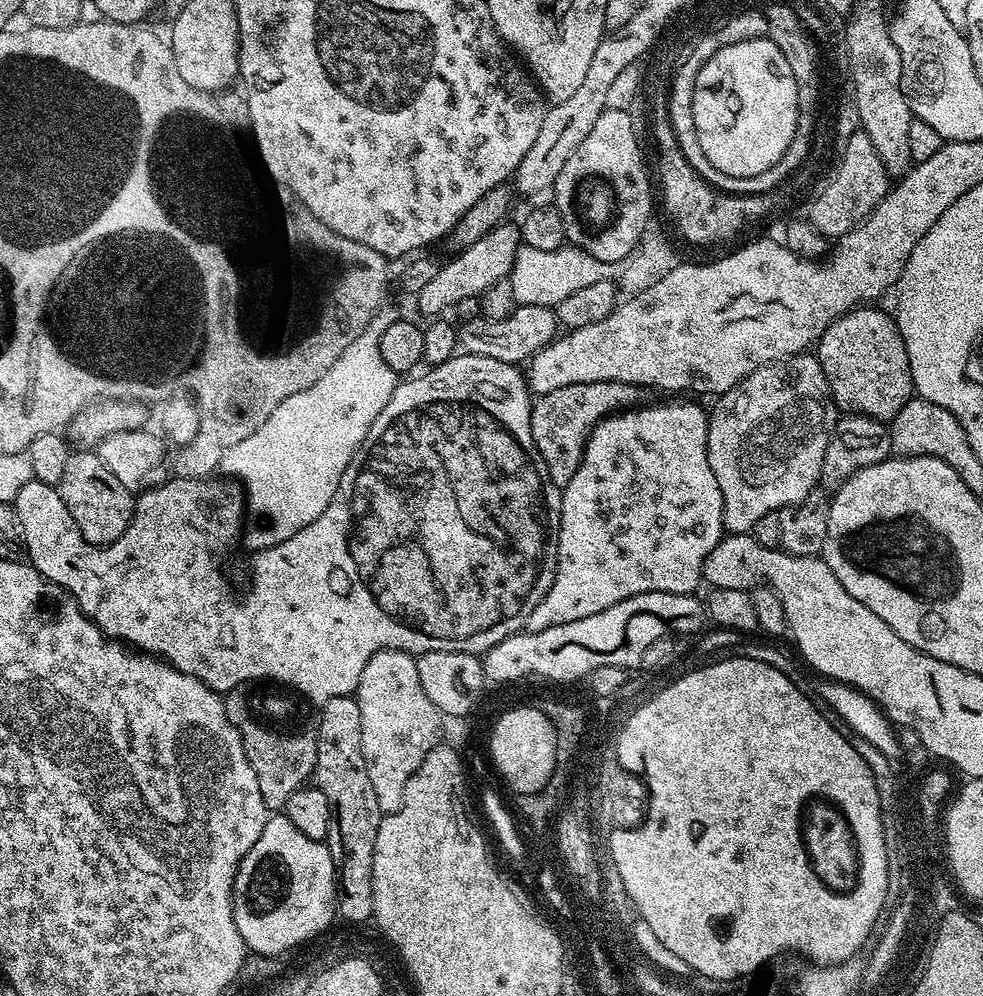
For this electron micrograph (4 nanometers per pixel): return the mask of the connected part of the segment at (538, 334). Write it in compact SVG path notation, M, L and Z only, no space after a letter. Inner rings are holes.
M519 305L501 320L466 320L458 328L458 344L465 353L486 358L498 358L517 366L523 365L557 339L558 321L555 311L546 305Z

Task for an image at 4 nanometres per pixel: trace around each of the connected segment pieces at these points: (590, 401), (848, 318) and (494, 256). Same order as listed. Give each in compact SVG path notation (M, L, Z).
M586 382L574 386L558 386L558 390L550 390L550 394L542 394L533 399L530 434L534 438L536 453L539 454L553 484L563 486L570 482L570 478L574 478L584 457L588 435L607 416L637 407L639 400L636 399L640 395L641 389L635 384Z
M857 306L844 313L821 334L814 348L816 361L826 374L828 389L832 391L833 405L841 413L854 416L869 416L875 420L890 422L895 418L908 400L914 396L910 362L906 354L906 342L902 342L902 334L898 330L895 319L888 316L880 306Z
M500 223L484 237L479 238L478 242L474 242L459 254L448 258L452 260L446 261L445 264L441 263L437 267L434 276L416 294L418 308L424 315L432 316L428 318L437 317L444 313L442 311L446 308L455 309L456 304L462 302L462 298L483 297L484 293L495 284L509 279L515 264L515 256L522 247L521 229L516 224L510 223Z

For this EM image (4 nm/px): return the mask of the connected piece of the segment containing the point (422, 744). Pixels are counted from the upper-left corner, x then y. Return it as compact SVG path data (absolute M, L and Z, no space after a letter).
M393 648L374 654L374 658L366 662L366 670L362 670L360 685L354 693L361 710L366 774L384 814L401 811L400 800L406 782L441 739L442 715L422 688L416 659L413 653L395 652Z

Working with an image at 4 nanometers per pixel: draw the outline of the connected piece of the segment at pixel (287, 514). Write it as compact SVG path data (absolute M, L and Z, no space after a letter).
M381 307L366 330L354 342L344 345L338 362L314 386L286 398L250 438L222 454L219 471L237 476L244 483L246 527L242 540L249 544L249 549L278 546L319 518L330 506L338 482L370 426L382 414L386 402L390 402L398 373L390 370L382 358L380 335L390 322L398 319L398 312L388 307Z

